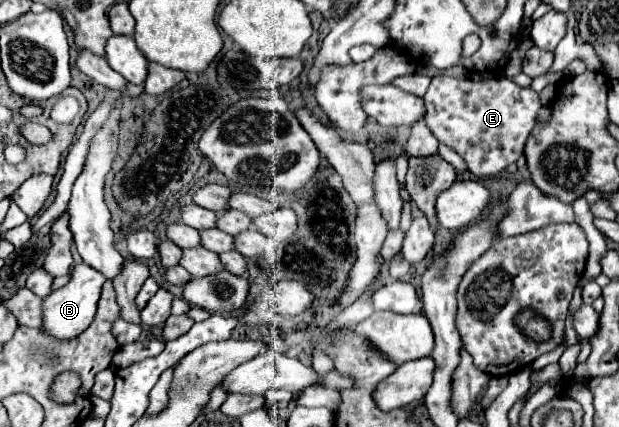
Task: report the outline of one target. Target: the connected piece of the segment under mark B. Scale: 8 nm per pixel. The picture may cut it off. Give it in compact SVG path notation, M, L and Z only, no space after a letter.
M83 262L77 264L71 270L71 280L63 288L53 290L45 298L45 302L43 302L43 324L41 324L41 330L47 336L51 336L55 340L61 340L61 342L73 340L81 332L85 332L89 328L89 324L93 322L93 318L95 318L97 300L99 300L103 282L105 282L105 276L101 276L101 272L95 272L93 268L89 268Z

